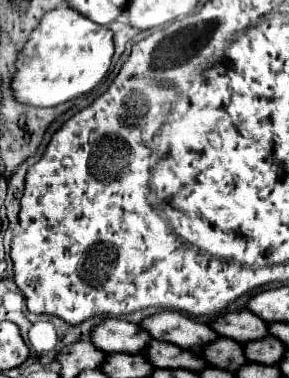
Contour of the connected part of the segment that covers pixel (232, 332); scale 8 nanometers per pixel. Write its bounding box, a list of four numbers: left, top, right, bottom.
[211,310,267,344]

